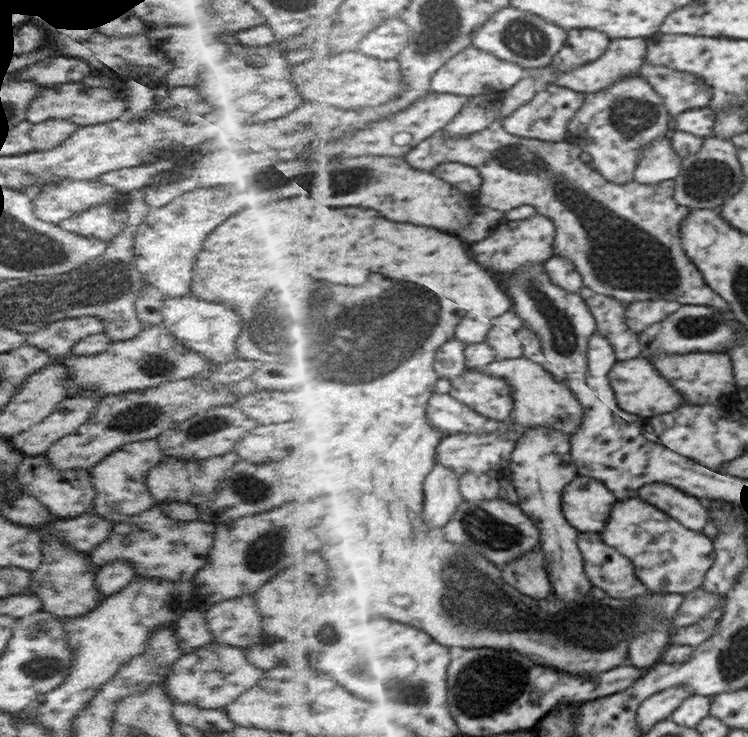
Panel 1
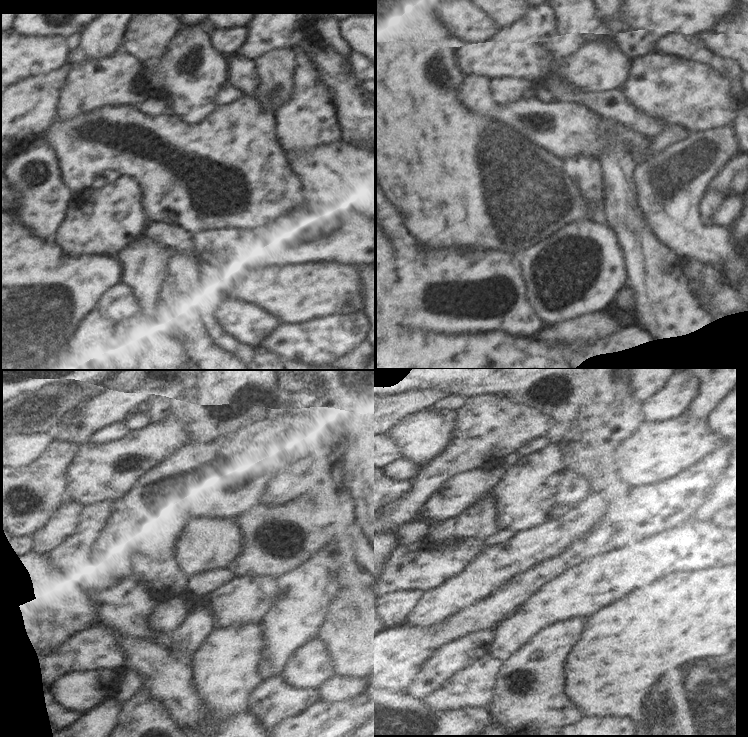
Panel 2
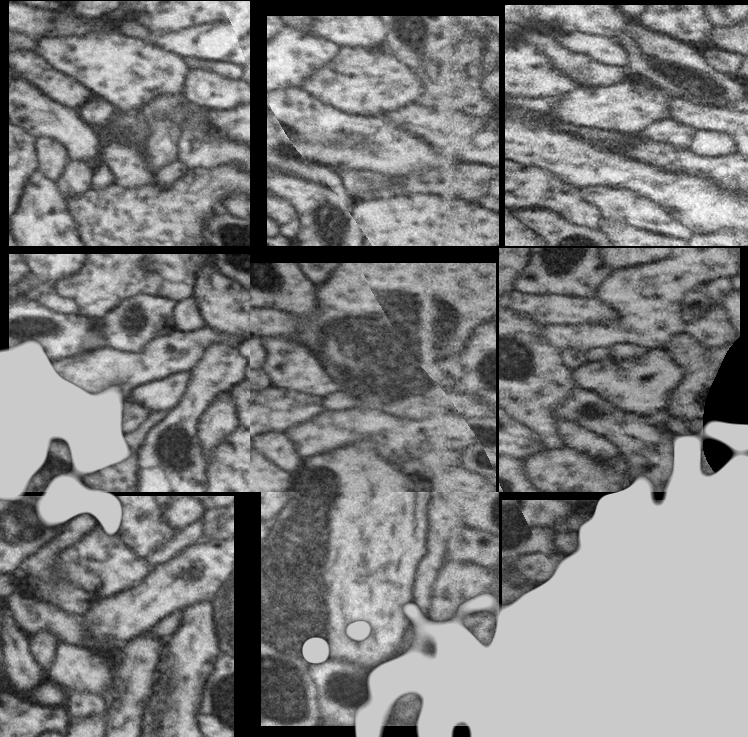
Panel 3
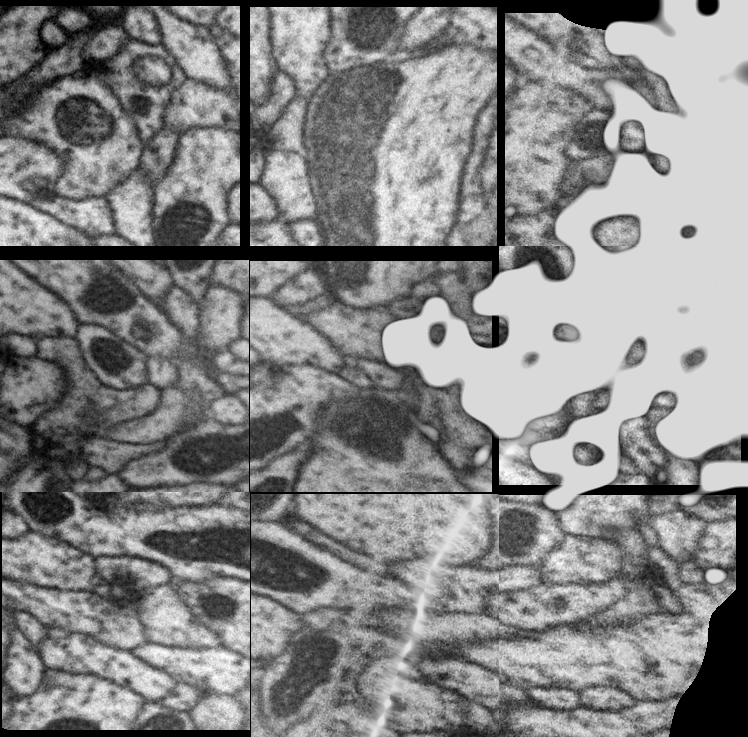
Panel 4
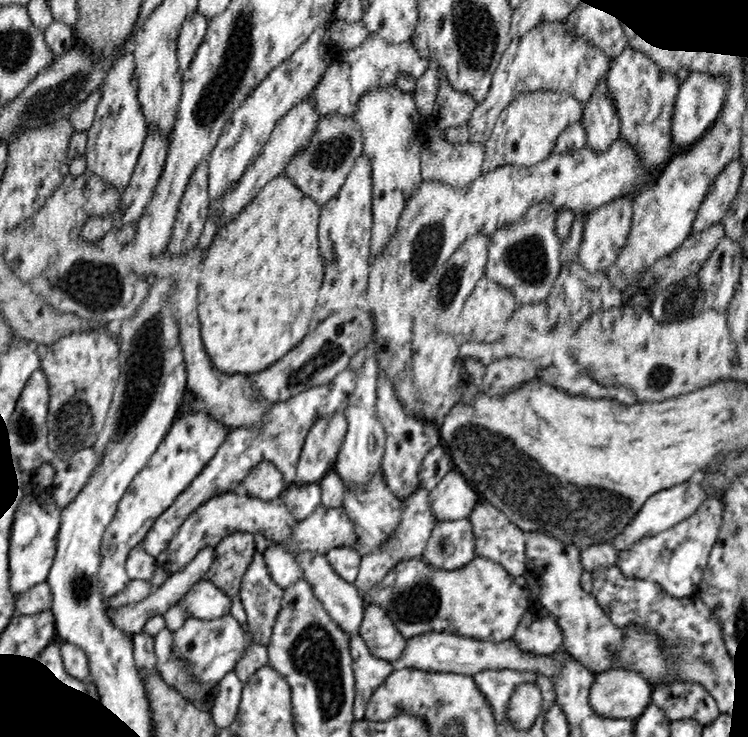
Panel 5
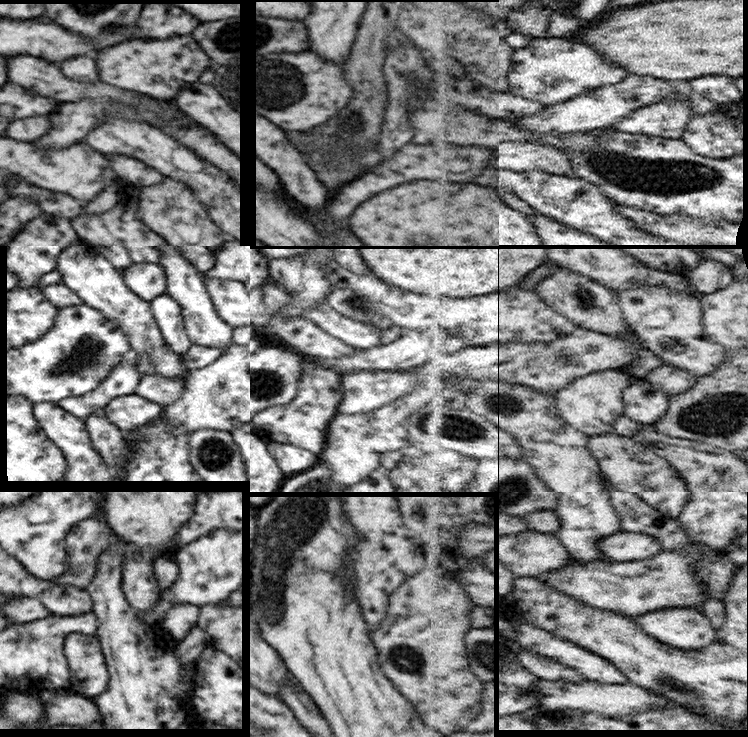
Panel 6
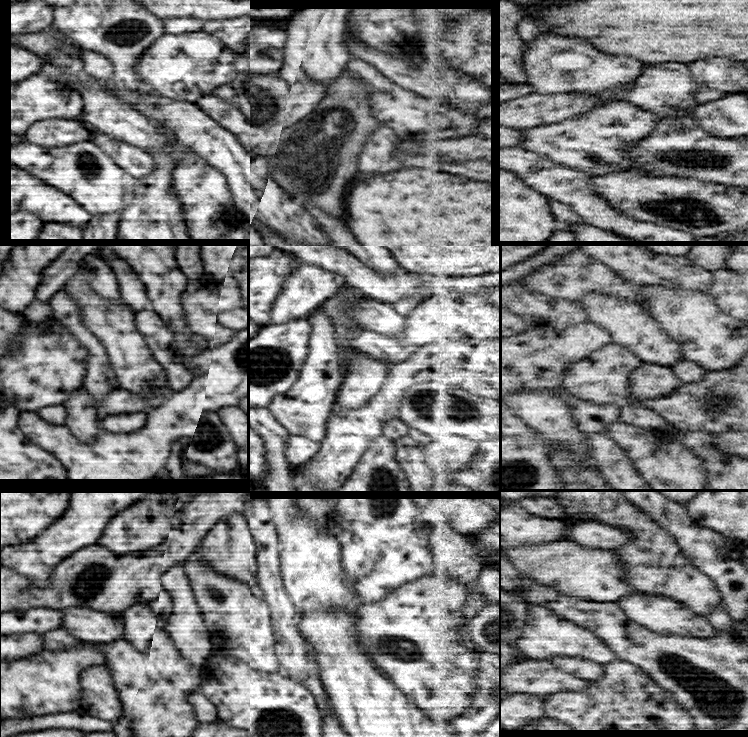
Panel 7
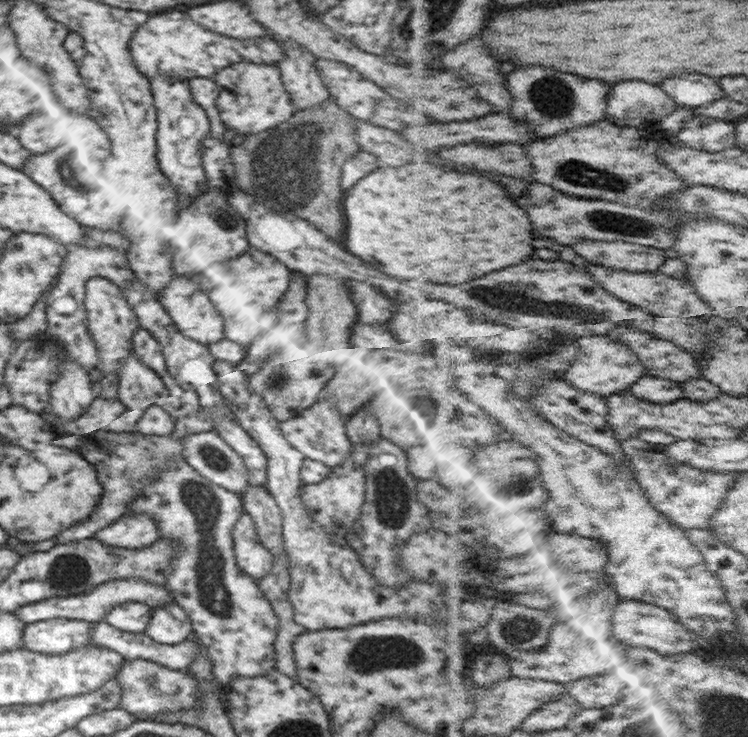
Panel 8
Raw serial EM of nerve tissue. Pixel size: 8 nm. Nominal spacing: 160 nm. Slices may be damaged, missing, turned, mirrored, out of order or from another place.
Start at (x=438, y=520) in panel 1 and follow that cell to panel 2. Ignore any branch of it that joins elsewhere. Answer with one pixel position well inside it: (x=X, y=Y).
(x=475, y=93)

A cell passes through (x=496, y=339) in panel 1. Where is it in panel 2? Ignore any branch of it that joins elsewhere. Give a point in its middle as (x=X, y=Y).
(x=144, y=262)

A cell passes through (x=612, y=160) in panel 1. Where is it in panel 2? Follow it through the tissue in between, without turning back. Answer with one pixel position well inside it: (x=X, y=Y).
(x=190, y=74)

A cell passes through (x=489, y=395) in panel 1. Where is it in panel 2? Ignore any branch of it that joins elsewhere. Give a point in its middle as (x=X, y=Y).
(x=504, y=9)

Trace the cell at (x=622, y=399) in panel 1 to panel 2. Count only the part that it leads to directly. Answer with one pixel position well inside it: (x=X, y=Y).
(x=241, y=320)

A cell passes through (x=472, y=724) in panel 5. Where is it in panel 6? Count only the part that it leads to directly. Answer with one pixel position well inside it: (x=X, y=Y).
(x=35, y=533)

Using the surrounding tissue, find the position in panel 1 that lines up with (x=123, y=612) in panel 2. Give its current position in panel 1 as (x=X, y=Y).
(x=70, y=516)

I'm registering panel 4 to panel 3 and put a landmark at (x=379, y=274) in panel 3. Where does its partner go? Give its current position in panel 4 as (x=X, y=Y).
(x=351, y=475)

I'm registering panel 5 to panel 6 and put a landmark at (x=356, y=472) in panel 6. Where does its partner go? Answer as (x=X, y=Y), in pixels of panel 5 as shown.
(x=470, y=403)

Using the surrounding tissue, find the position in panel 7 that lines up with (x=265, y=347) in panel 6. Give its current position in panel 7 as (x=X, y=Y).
(x=270, y=329)

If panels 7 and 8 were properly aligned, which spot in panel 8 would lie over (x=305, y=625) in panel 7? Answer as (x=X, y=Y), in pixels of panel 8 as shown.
(x=319, y=633)

